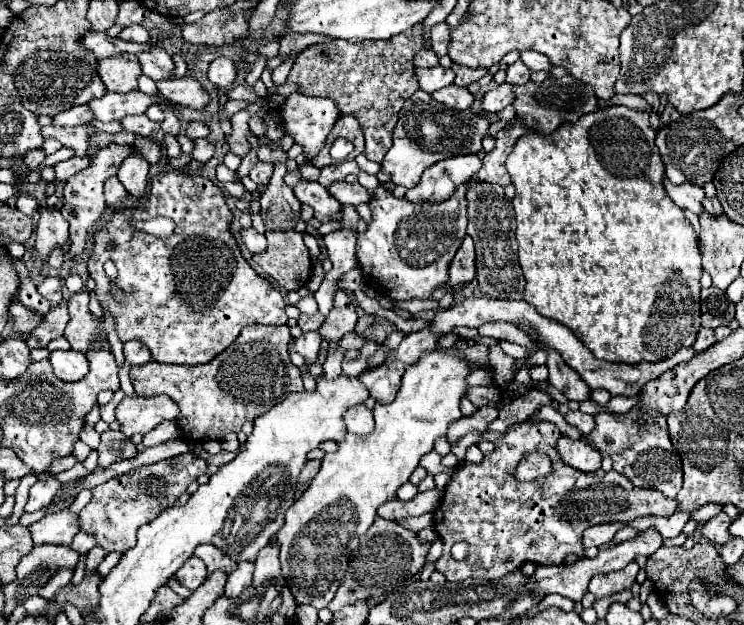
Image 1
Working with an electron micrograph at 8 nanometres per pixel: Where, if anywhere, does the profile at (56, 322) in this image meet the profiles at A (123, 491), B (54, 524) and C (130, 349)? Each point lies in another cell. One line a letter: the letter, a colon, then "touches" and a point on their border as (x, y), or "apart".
A: apart
B: apart
C: apart

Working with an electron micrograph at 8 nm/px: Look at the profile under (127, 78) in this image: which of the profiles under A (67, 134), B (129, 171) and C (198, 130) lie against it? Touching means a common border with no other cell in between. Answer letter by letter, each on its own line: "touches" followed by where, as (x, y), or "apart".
A: apart
B: apart
C: apart

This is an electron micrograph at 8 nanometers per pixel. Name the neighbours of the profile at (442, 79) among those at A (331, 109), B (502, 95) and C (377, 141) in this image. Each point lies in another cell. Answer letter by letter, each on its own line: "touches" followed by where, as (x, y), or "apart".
A: apart
B: apart
C: touches (416, 77)

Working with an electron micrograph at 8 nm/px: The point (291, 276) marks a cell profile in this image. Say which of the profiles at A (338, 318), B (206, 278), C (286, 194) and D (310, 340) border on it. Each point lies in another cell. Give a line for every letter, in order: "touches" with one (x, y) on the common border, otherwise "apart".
A: apart
B: touches (272, 282)
C: touches (280, 230)
D: apart

